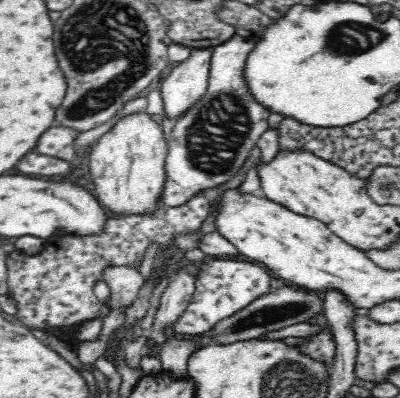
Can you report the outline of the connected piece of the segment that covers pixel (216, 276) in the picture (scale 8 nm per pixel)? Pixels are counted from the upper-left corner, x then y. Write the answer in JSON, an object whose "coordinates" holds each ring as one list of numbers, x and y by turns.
{"coordinates":[[216,258,202,263,199,268,198,274,195,275,195,291,193,292,192,300,190,300,182,316,174,322,173,329,176,334,202,336,204,333,212,330,216,324,220,324,220,320,226,320,230,316,234,316,236,312,247,308,259,296,266,295,267,292,270,292,270,288,272,288,272,276,258,264,236,259]]}

